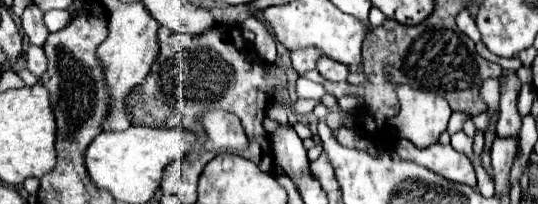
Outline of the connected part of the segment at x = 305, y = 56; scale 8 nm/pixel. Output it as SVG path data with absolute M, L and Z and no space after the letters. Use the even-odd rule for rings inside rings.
M292 50L290 52L290 58L292 58L292 66L298 74L304 74L306 70L312 70L316 68L316 60L320 58L322 54L318 50Z

